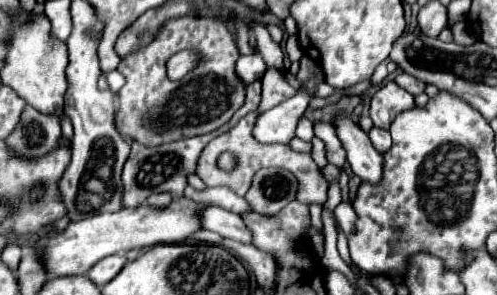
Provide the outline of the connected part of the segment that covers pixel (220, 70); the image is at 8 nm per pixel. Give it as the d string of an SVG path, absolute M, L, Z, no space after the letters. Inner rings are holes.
M186 16L166 22L162 34L158 34L146 50L138 50L138 54L122 58L118 66L118 72L126 78L126 84L118 92L116 100L118 130L126 140L138 138L138 142L146 142L146 146L176 142L178 138L218 130L232 118L246 98L246 84L234 70L238 58L238 46L222 16ZM184 48L196 48L204 54L204 58L184 80L170 82L166 76L166 60Z

